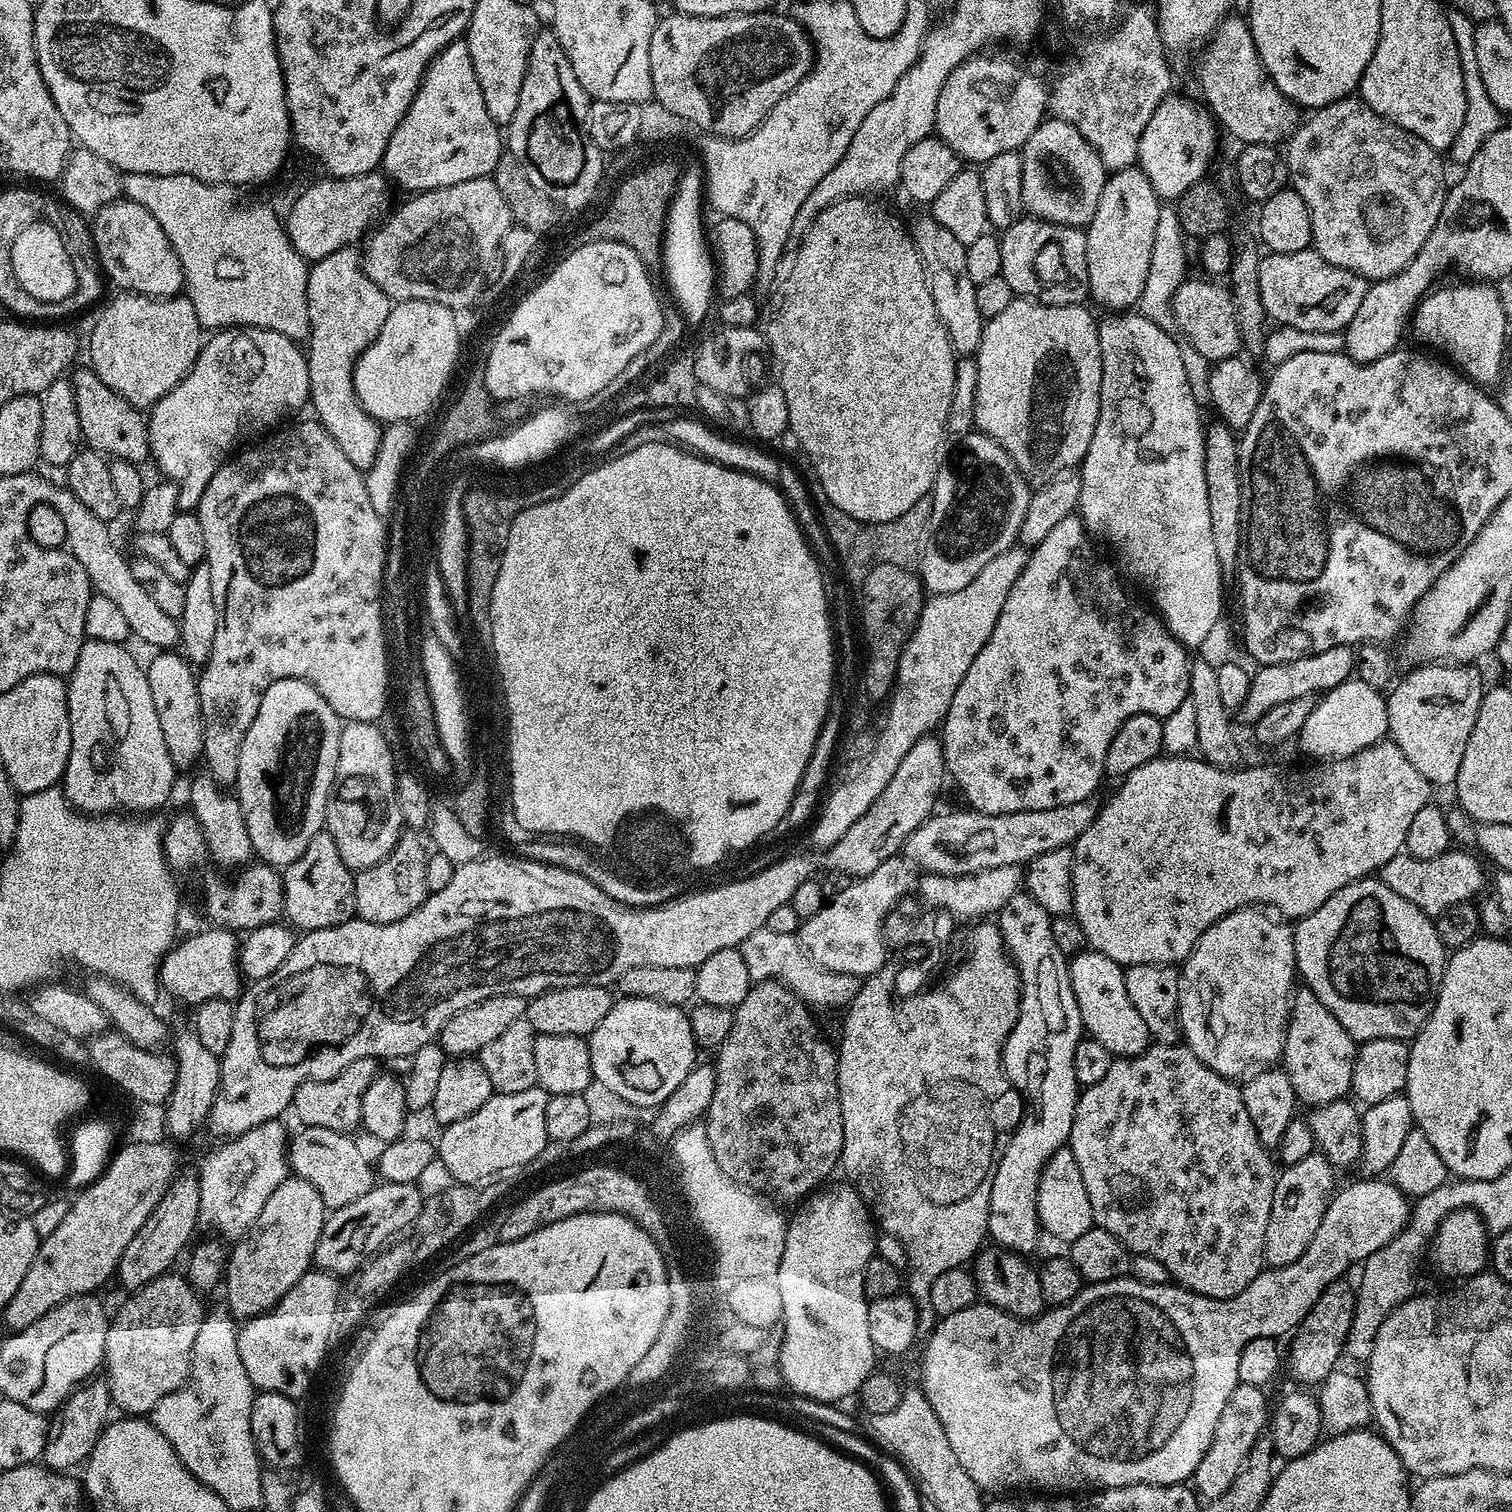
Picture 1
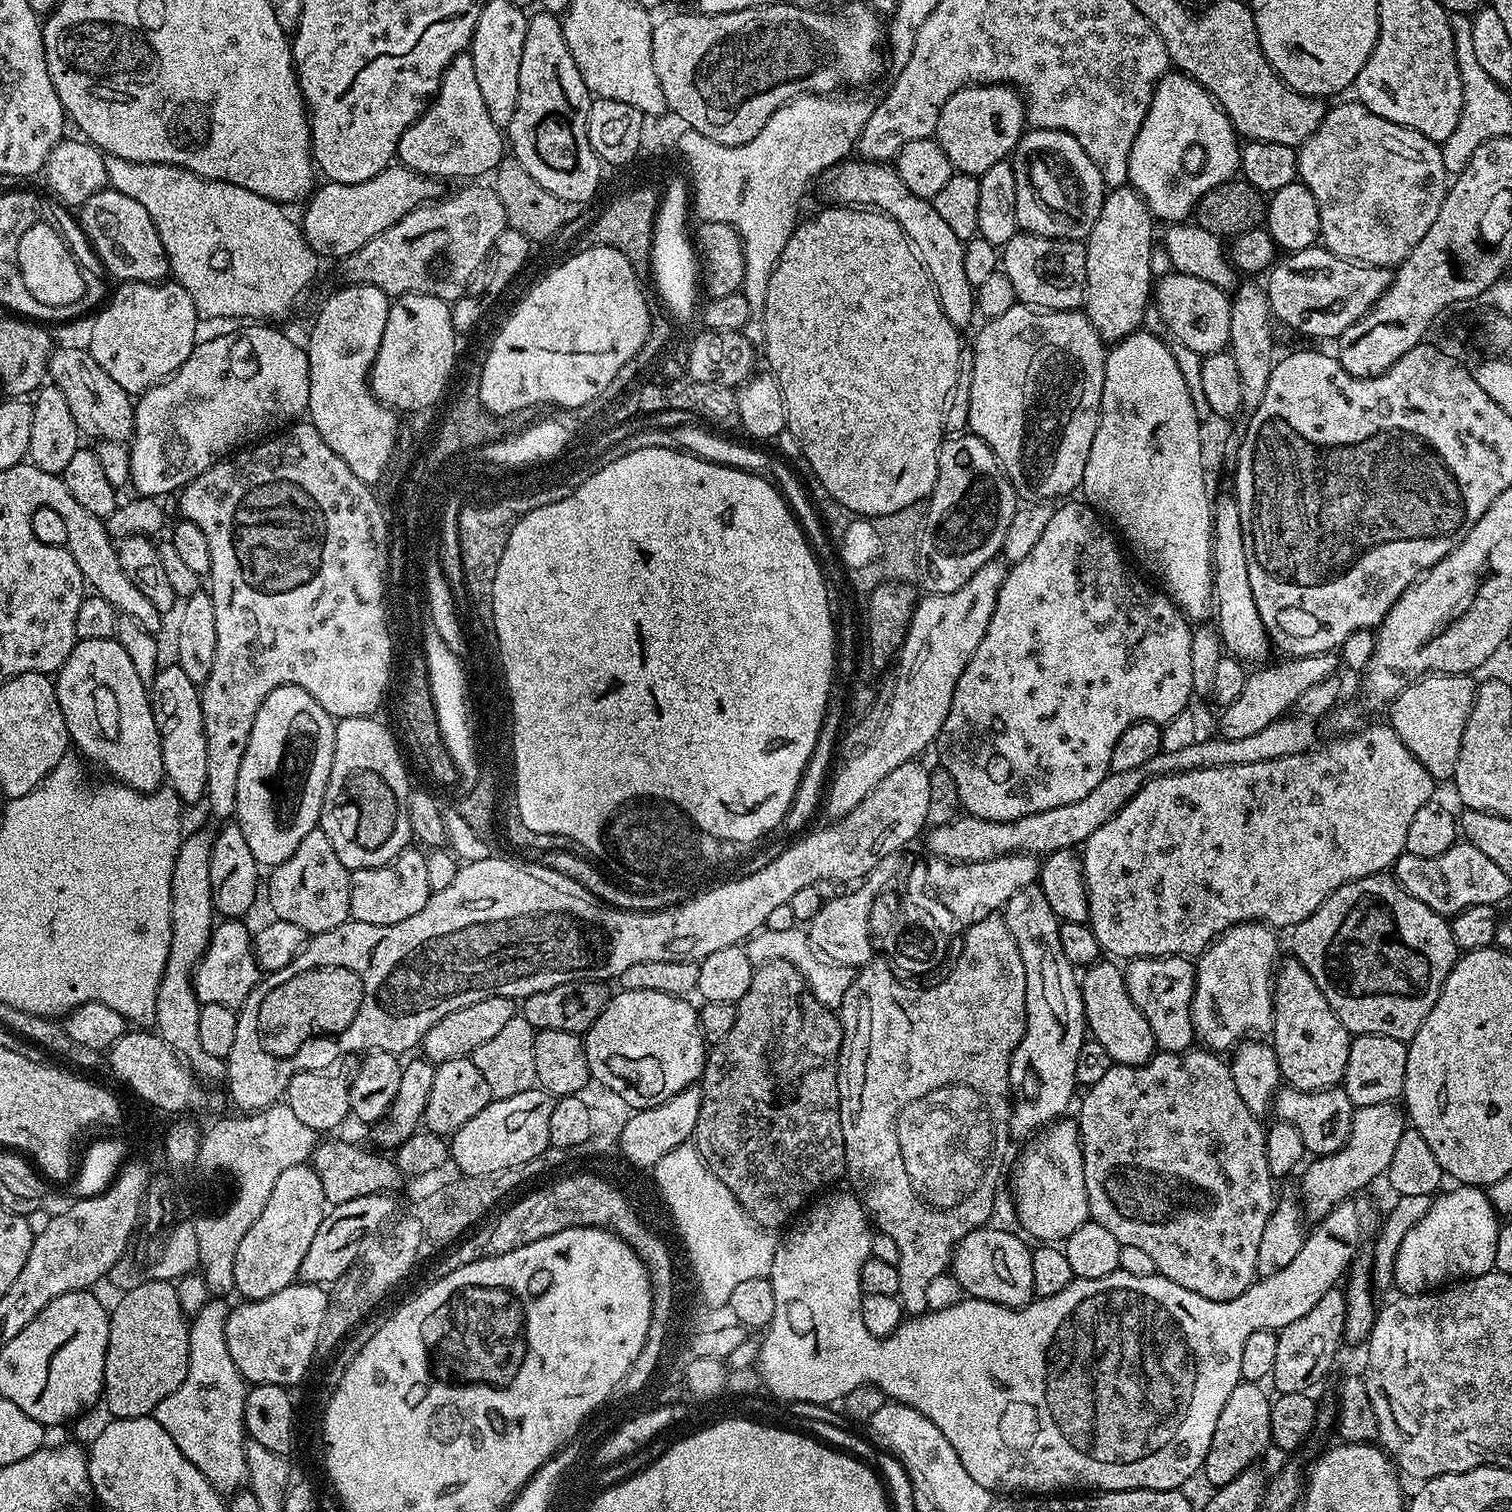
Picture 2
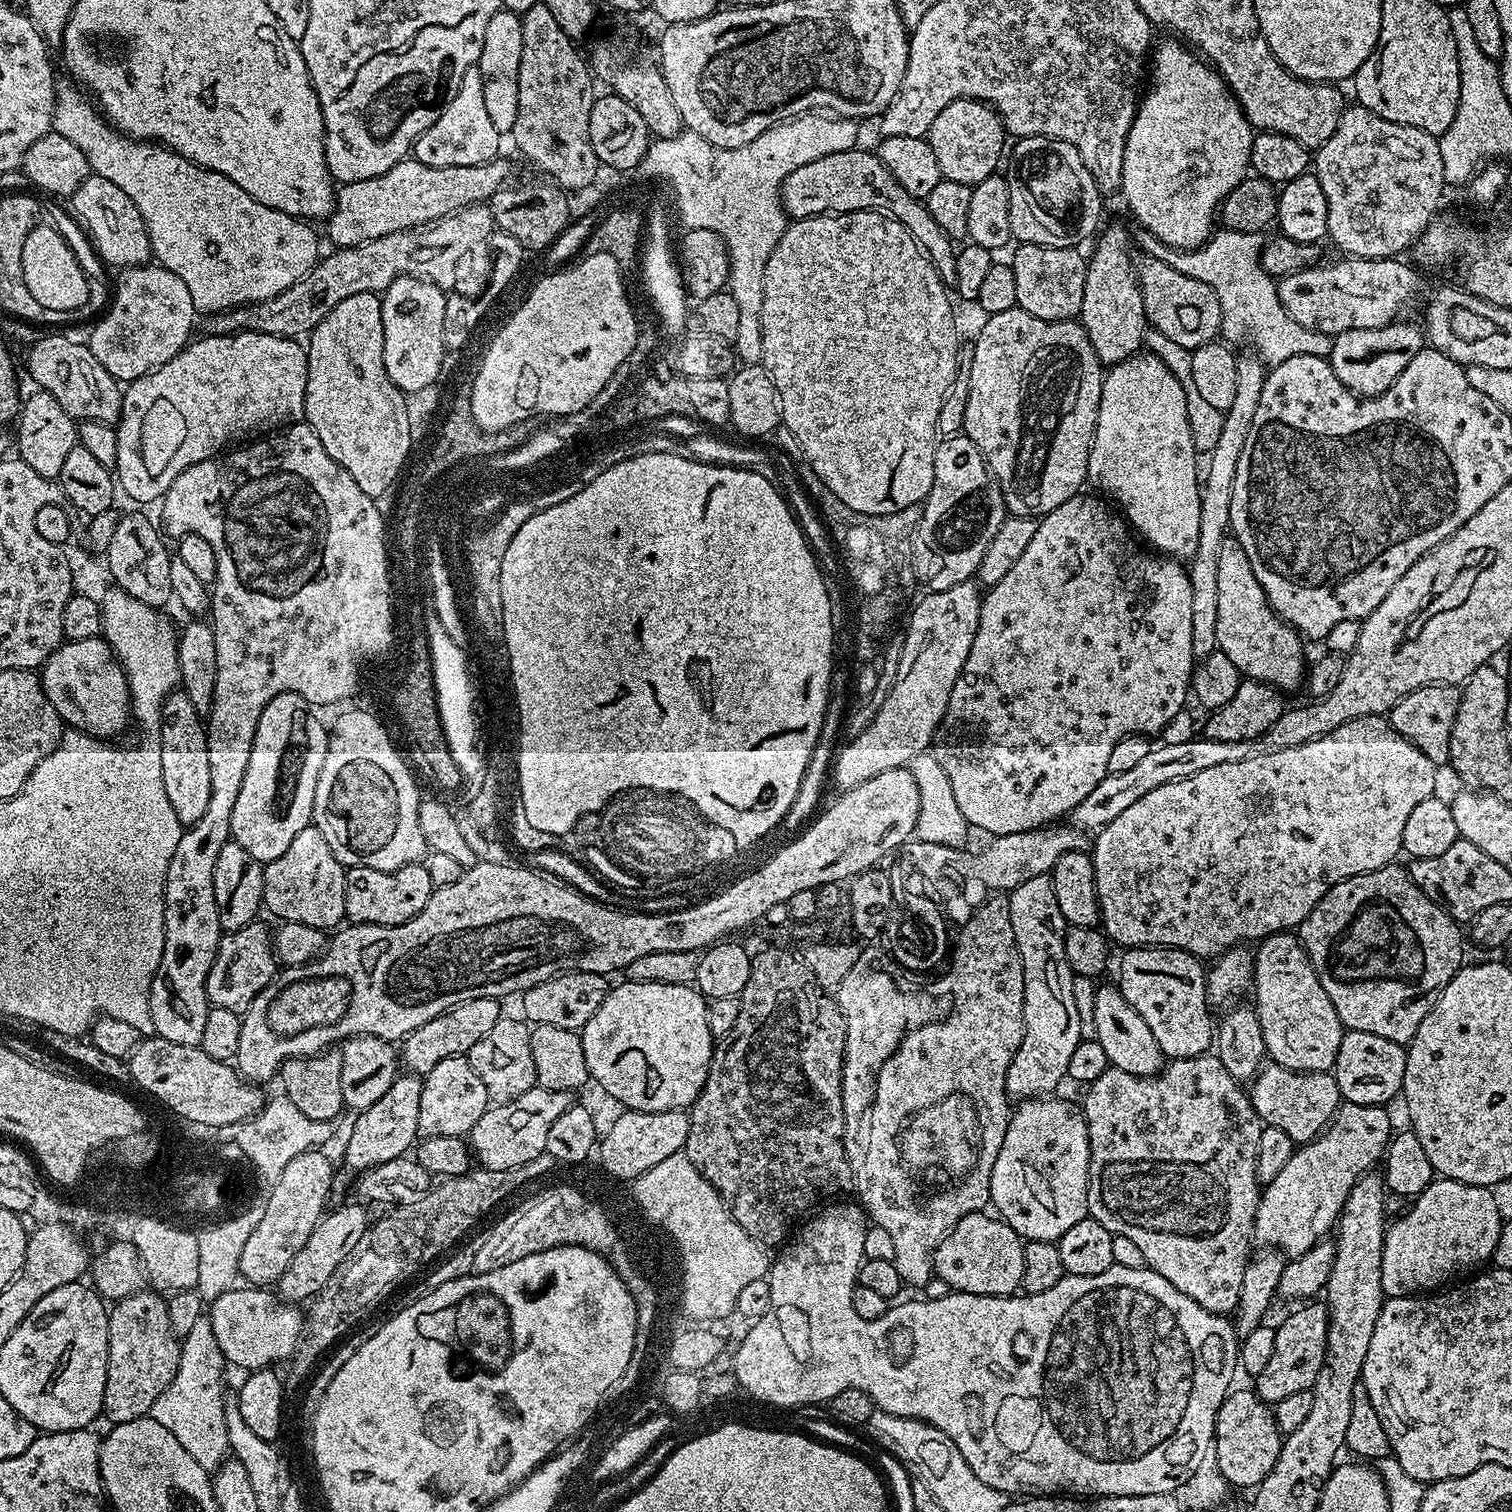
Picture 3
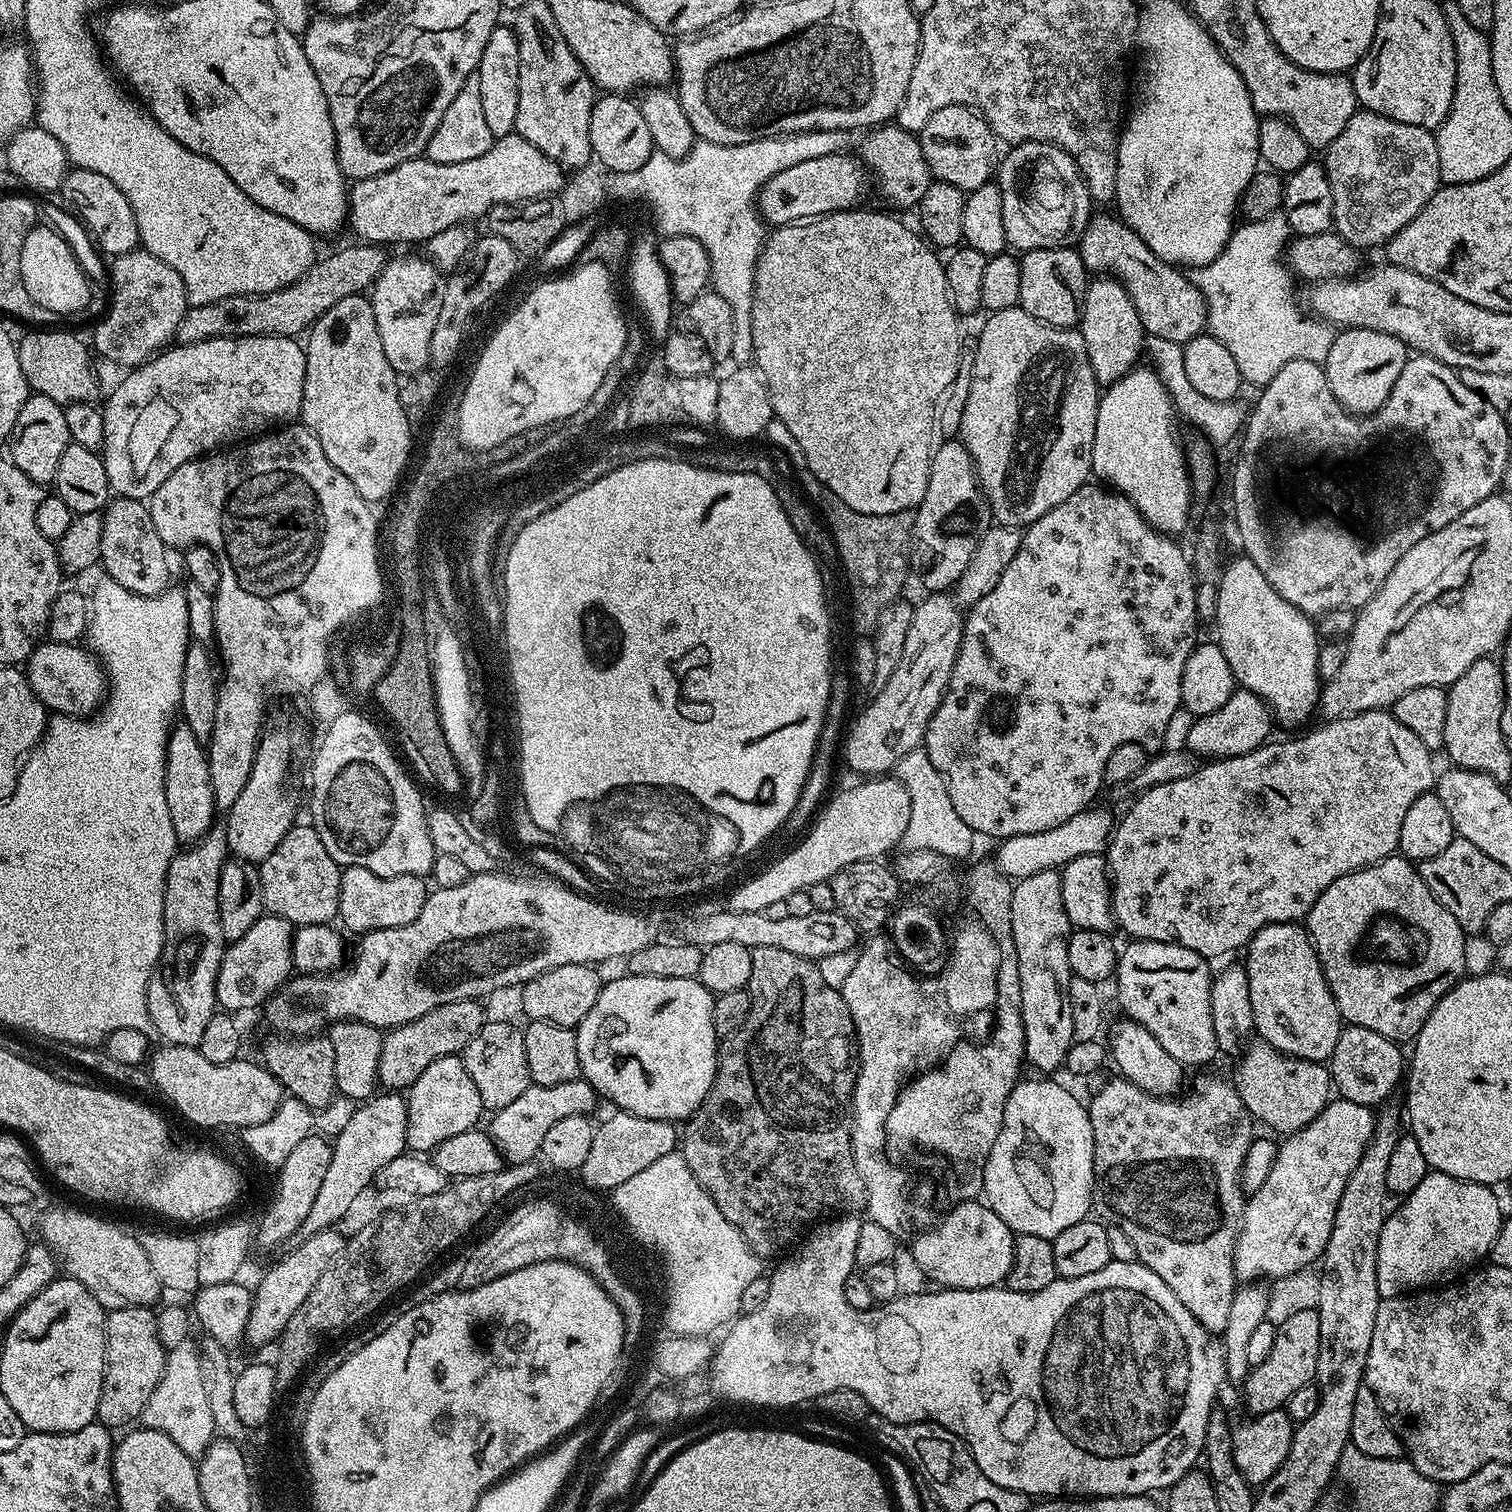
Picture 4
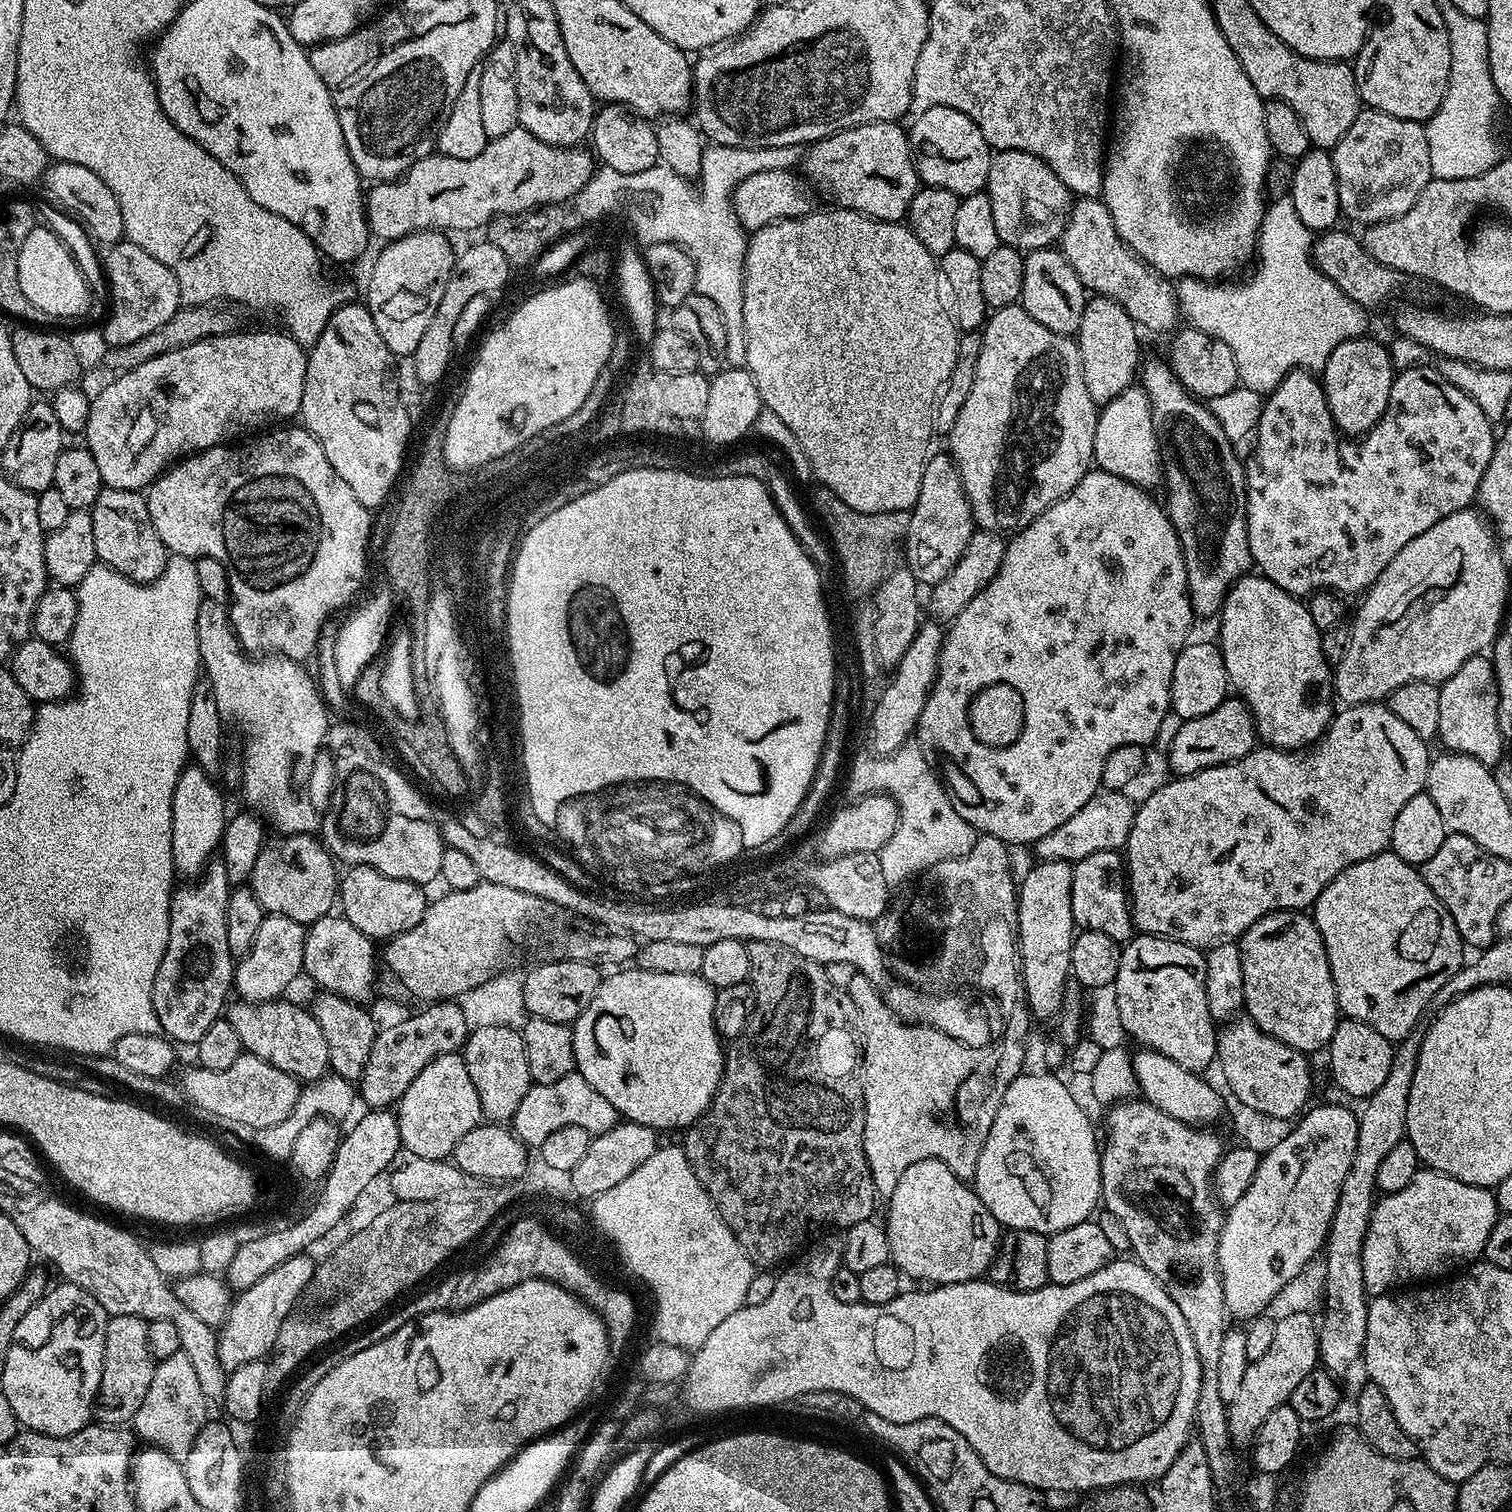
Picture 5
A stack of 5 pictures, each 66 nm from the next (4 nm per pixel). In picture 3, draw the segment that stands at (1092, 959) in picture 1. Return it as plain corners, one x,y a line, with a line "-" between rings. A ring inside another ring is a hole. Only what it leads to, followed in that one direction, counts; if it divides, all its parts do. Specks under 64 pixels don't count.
1100,984
1094,998
1094,1025
1096,1038
1102,1042
1102,1050
1106,1050
1109,1065
1118,1070
1126,1070
1126,1074
1135,1076
1154,1076
1166,1063
1164,1051
1154,1042
1154,1034
1150,1034
1150,1026
1142,1022
1142,1014
1125,1002
1119,987

